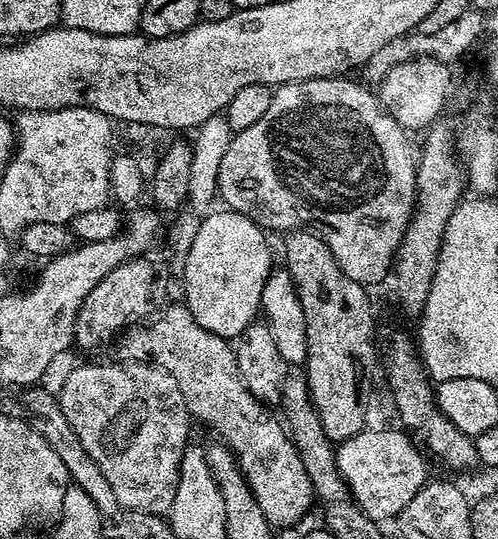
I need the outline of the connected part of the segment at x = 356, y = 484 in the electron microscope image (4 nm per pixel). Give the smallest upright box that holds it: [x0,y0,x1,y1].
[336,427,427,523]

